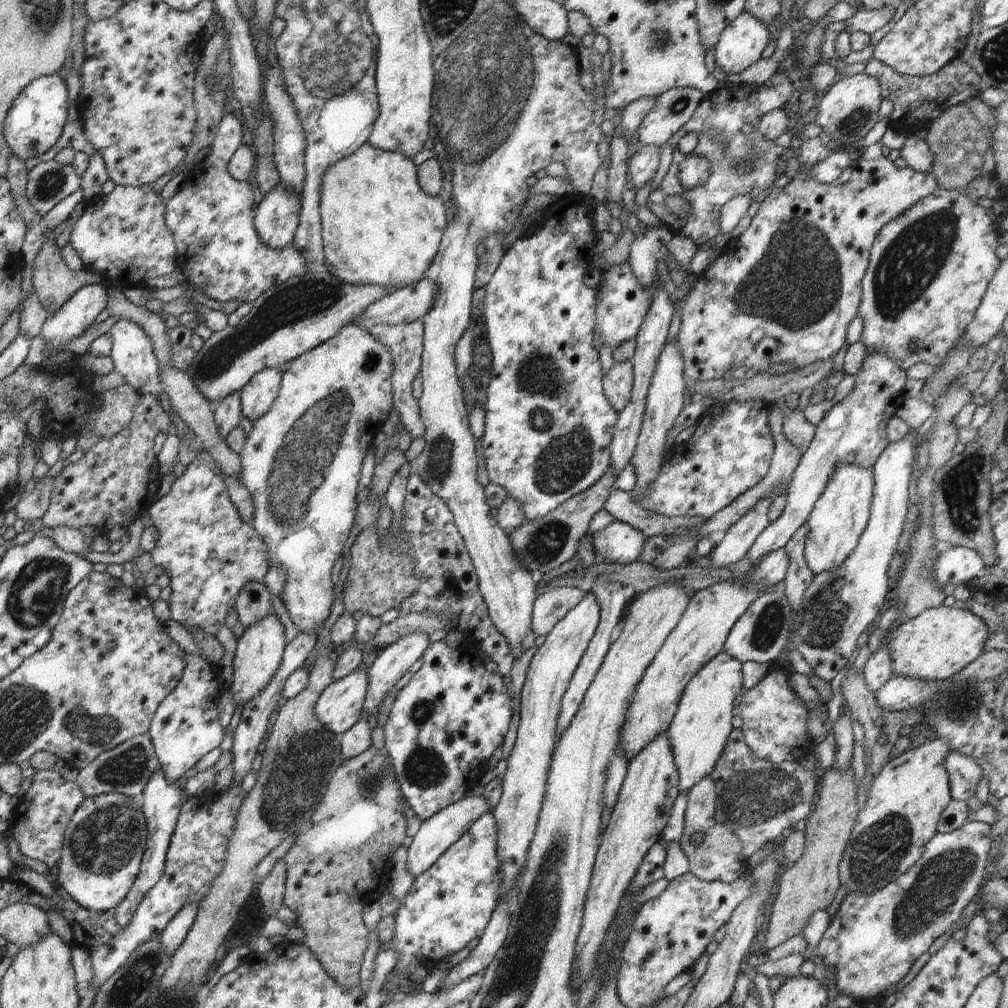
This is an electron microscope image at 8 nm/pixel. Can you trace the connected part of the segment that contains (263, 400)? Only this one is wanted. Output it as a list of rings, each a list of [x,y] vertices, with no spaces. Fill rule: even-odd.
[[[268,367],[255,374],[242,389],[241,407],[243,418],[257,421],[272,406],[279,393],[282,373],[276,368]]]

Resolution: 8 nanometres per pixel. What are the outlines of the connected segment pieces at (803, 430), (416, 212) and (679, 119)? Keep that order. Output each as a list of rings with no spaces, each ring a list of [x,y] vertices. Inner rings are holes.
[[[782,401],[779,405],[784,412],[783,429],[785,437],[803,455],[815,435],[816,425],[804,418],[803,410],[789,409]]]
[[[368,141],[355,153],[326,168],[321,178],[319,203],[325,268],[343,283],[378,285],[389,292],[425,277],[424,273],[442,248],[445,230],[450,224],[441,197],[426,194],[420,186],[412,159],[376,148]]]
[[[674,87],[658,95],[652,110],[635,130],[644,145],[657,147],[671,138],[690,120],[706,96],[692,87]]]

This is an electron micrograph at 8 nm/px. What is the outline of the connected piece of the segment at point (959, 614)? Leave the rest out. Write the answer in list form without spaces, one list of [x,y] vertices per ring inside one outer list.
[[[942,605],[925,610],[916,618],[904,619],[901,624],[893,627],[885,634],[884,645],[888,649],[891,658],[893,676],[940,684],[941,681],[950,679],[963,668],[966,668],[984,652],[984,643],[988,640],[990,633],[984,621],[972,611]]]

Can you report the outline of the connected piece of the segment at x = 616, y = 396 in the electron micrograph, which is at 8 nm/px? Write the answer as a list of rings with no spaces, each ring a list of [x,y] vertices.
[[[630,361],[614,364],[603,376],[603,391],[612,408],[621,413],[631,399],[633,366]]]

